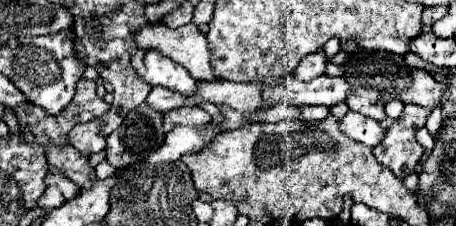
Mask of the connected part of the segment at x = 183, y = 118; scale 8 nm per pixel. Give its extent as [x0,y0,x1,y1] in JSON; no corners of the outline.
[164,106,212,132]

